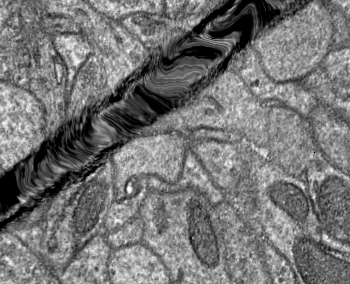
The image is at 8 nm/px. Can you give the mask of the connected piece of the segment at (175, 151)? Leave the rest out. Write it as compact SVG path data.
M188 133L146 134L132 136L110 143L107 160L112 171L112 186L118 192L132 177L155 175L167 183L177 181L187 149L184 137Z

